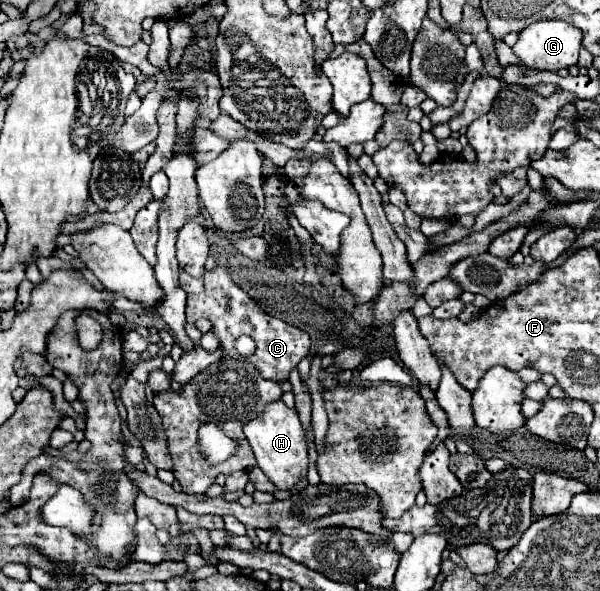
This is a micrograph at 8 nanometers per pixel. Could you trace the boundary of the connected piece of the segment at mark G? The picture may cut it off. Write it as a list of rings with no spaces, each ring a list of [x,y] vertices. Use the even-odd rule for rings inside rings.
[[[542,20],[542,22],[534,22],[528,28],[524,28],[520,32],[520,40],[514,44],[512,50],[522,60],[522,64],[528,68],[558,72],[578,62],[580,40],[582,40],[582,32],[574,28],[572,24],[562,22],[562,20]]]

